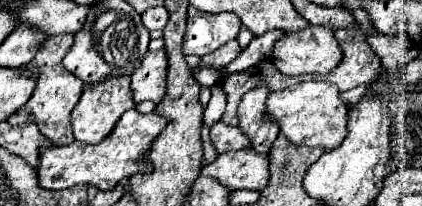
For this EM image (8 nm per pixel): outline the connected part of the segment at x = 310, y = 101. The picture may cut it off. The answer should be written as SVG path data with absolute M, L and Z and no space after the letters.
M300 82L282 92L270 92L266 114L280 126L280 134L296 146L322 146L330 150L340 146L346 136L348 106L338 98L338 88L328 82Z

